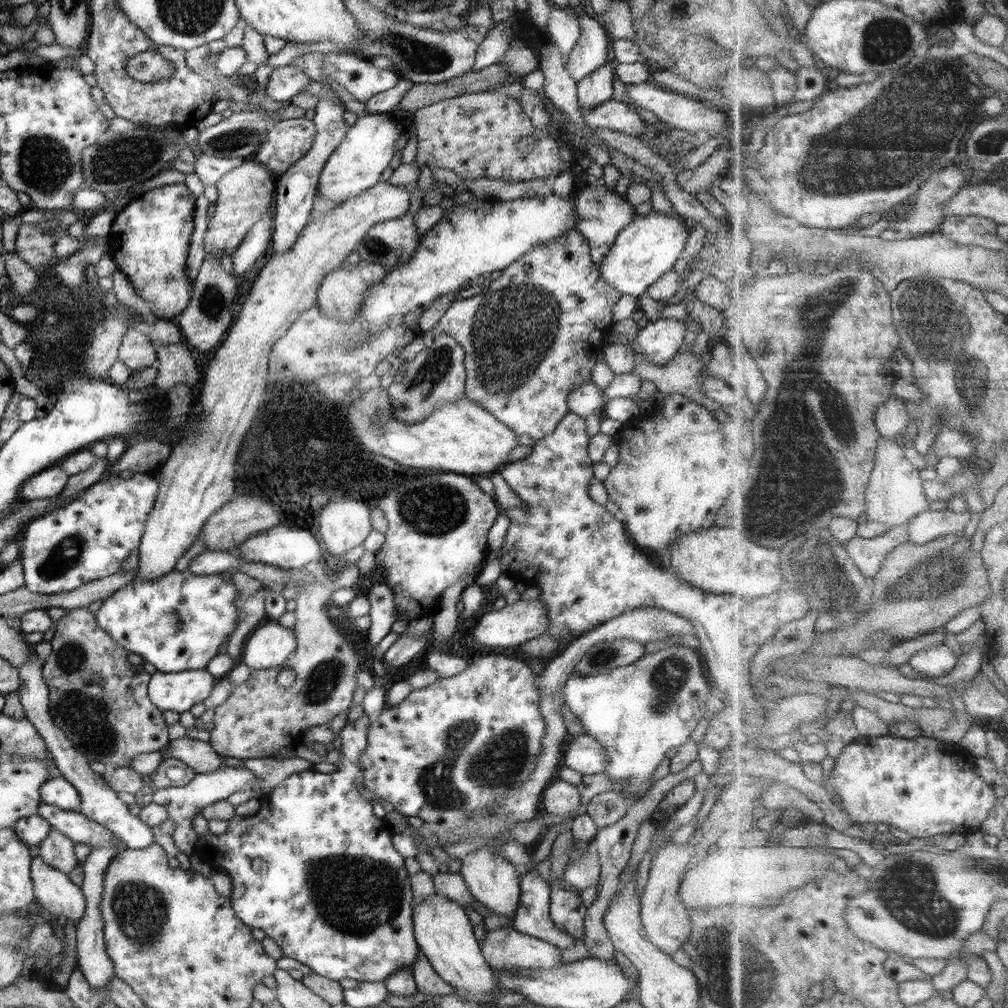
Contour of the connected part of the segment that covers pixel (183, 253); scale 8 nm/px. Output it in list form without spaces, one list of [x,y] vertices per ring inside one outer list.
[[[185,184],[150,190],[131,200],[116,213],[109,239],[109,255],[132,283],[134,291],[151,306],[158,319],[176,322],[190,303],[192,284],[188,282],[186,261],[193,234],[195,197]]]

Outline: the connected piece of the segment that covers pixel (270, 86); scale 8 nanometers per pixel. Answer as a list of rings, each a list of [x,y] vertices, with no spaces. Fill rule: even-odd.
[[[292,64],[272,70],[266,84],[268,104],[271,105],[275,100],[276,102],[289,102],[290,98],[304,90],[310,81],[302,68],[296,68]]]

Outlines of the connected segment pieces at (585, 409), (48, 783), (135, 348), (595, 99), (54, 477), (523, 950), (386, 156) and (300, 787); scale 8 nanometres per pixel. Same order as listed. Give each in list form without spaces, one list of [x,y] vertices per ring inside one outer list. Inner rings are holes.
[[[591,380],[576,385],[568,393],[568,408],[570,413],[586,417],[594,411],[602,411],[605,405],[604,394],[599,386]]]
[[[50,777],[39,787],[39,798],[64,810],[78,810],[81,798],[76,788],[61,777]]]
[[[132,326],[124,332],[120,342],[118,361],[130,370],[140,370],[157,365],[155,345],[148,337]]]
[[[609,61],[577,82],[577,99],[582,112],[613,98],[614,64],[608,64]]]
[[[58,464],[44,469],[24,482],[20,488],[20,500],[29,501],[55,497],[71,483],[71,479]]]
[[[512,926],[486,931],[485,934],[484,941],[480,942],[480,948],[482,948],[482,956],[486,958],[486,962],[492,969],[498,971],[520,971],[520,969],[550,969],[566,965],[566,962],[560,960],[560,950],[554,944],[518,932]]]
[[[386,114],[358,117],[323,165],[317,183],[317,196],[326,201],[344,203],[379,184],[382,172],[390,167],[396,148],[396,135],[400,132],[396,121]]]
[[[365,713],[361,718],[348,721],[346,726],[340,730],[340,742],[342,742],[340,759],[335,763],[336,771],[332,774],[321,774],[320,772],[303,771],[290,776],[274,791],[261,800],[261,805],[254,816],[238,816],[234,814],[228,820],[228,830],[222,834],[206,832],[197,834],[196,852],[214,863],[216,868],[226,871],[230,877],[232,891],[230,891],[230,902],[236,912],[236,917],[246,927],[264,930],[276,944],[280,946],[283,956],[294,958],[302,964],[309,966],[312,972],[320,976],[328,977],[330,980],[338,981],[342,978],[354,978],[359,982],[383,982],[392,976],[394,972],[402,968],[413,968],[414,962],[418,960],[419,946],[415,939],[413,930],[413,896],[410,888],[410,874],[404,866],[405,858],[392,844],[392,831],[385,820],[375,816],[373,803],[360,794],[360,787],[364,785],[362,770],[360,769],[360,756],[364,754],[368,746],[368,729],[371,726],[370,718]]]

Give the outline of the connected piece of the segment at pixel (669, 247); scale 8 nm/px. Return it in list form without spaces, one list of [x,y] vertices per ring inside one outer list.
[[[656,213],[637,215],[635,220],[624,228],[616,238],[606,258],[600,263],[600,276],[623,296],[634,296],[637,300],[646,289],[668,270],[674,268],[676,260],[684,258],[684,248],[689,236],[684,219]]]

